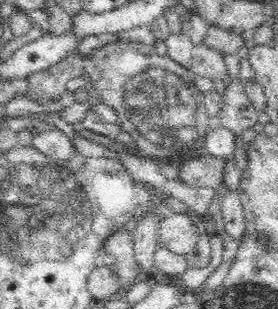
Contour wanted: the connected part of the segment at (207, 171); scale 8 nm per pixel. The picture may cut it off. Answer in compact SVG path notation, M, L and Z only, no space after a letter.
M206 153L193 155L190 162L179 166L180 180L190 186L218 187L225 181L226 162L222 158L216 158Z

